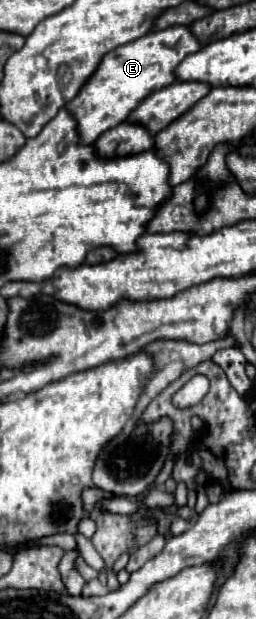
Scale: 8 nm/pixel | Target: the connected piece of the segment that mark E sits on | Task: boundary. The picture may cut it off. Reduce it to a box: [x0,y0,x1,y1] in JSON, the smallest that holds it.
[68,26,204,142]

